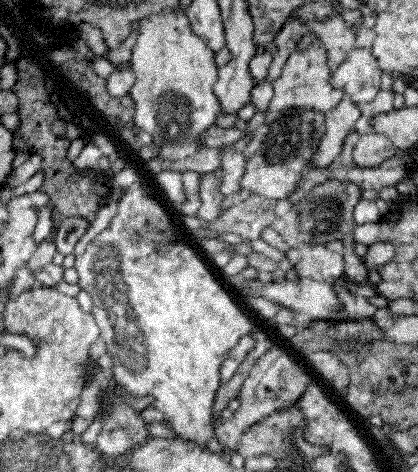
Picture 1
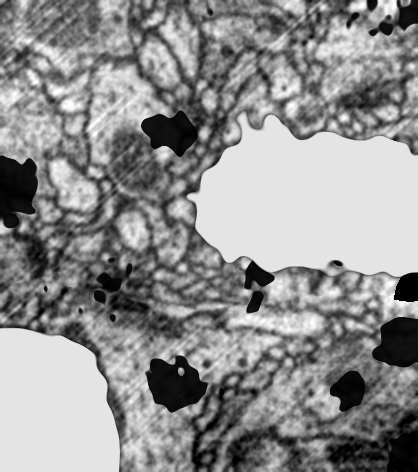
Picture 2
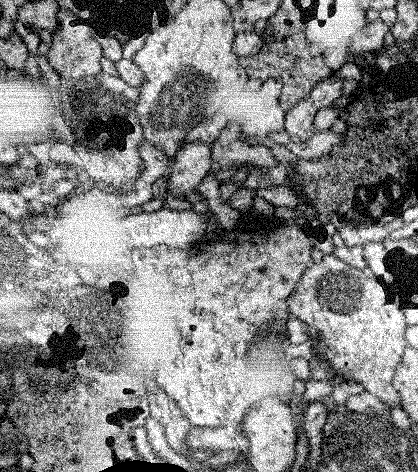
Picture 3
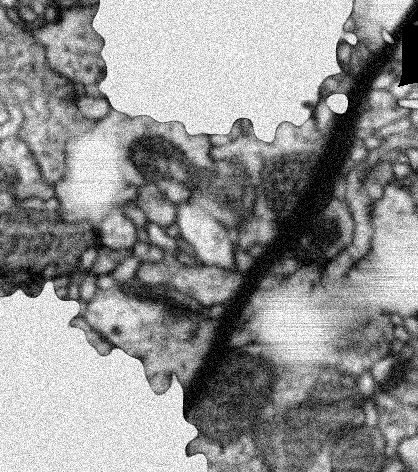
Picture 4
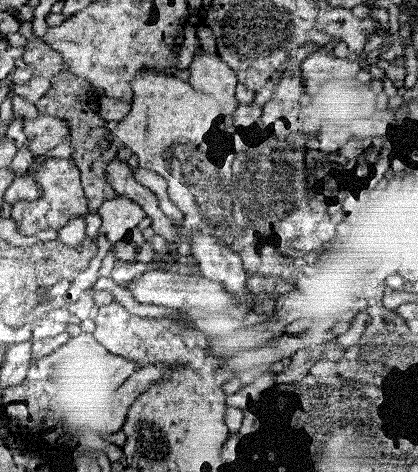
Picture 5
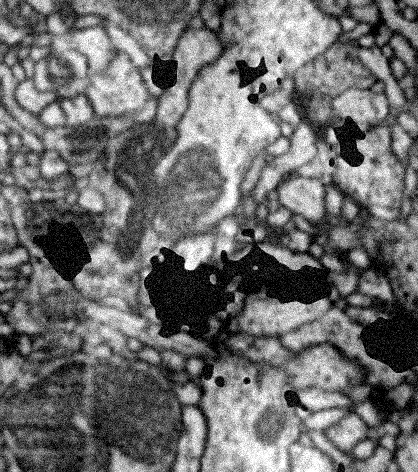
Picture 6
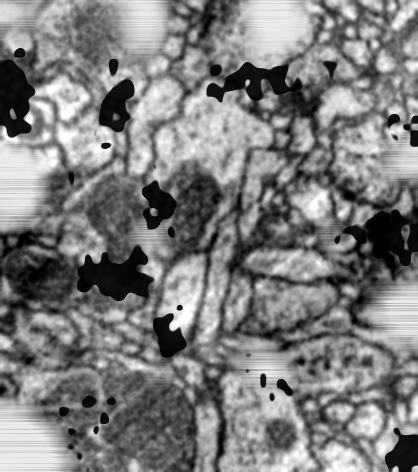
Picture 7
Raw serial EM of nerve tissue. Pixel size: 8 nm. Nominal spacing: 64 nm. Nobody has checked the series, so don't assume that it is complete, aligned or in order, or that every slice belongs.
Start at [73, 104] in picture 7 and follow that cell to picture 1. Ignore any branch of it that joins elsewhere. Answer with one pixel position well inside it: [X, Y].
[340, 41]

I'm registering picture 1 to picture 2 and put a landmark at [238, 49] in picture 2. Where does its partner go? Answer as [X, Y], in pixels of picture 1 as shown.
[290, 17]

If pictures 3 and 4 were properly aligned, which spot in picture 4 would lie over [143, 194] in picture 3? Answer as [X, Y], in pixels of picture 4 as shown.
[250, 252]

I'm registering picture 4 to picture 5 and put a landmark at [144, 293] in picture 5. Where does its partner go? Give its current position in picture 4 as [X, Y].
[139, 277]

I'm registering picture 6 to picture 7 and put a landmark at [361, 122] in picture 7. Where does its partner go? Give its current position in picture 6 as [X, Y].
[369, 129]

